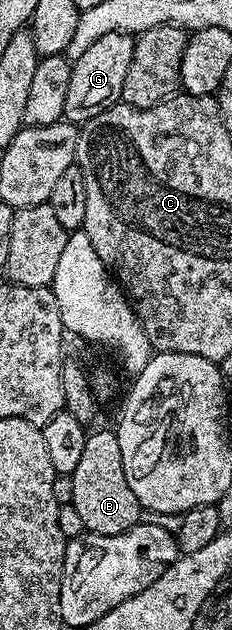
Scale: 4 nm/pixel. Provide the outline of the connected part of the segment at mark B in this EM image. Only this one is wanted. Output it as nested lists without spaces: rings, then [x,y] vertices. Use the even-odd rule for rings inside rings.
[[[111,427],[98,429],[88,432],[81,463],[77,463],[69,475],[73,483],[73,499],[70,504],[77,507],[77,515],[81,515],[81,523],[86,532],[117,535],[140,524],[141,506],[125,477],[116,430]]]

